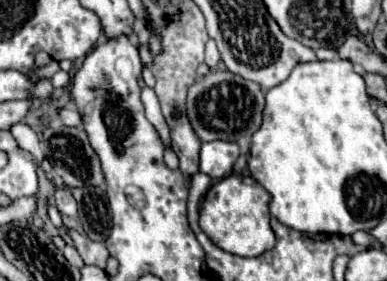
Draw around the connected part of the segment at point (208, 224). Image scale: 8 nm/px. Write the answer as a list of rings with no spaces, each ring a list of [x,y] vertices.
[[[228,175],[216,181],[204,197],[200,207],[200,229],[216,243],[220,249],[240,255],[240,257],[258,257],[264,251],[270,251],[276,243],[274,231],[270,227],[270,195],[256,183],[252,177]]]

